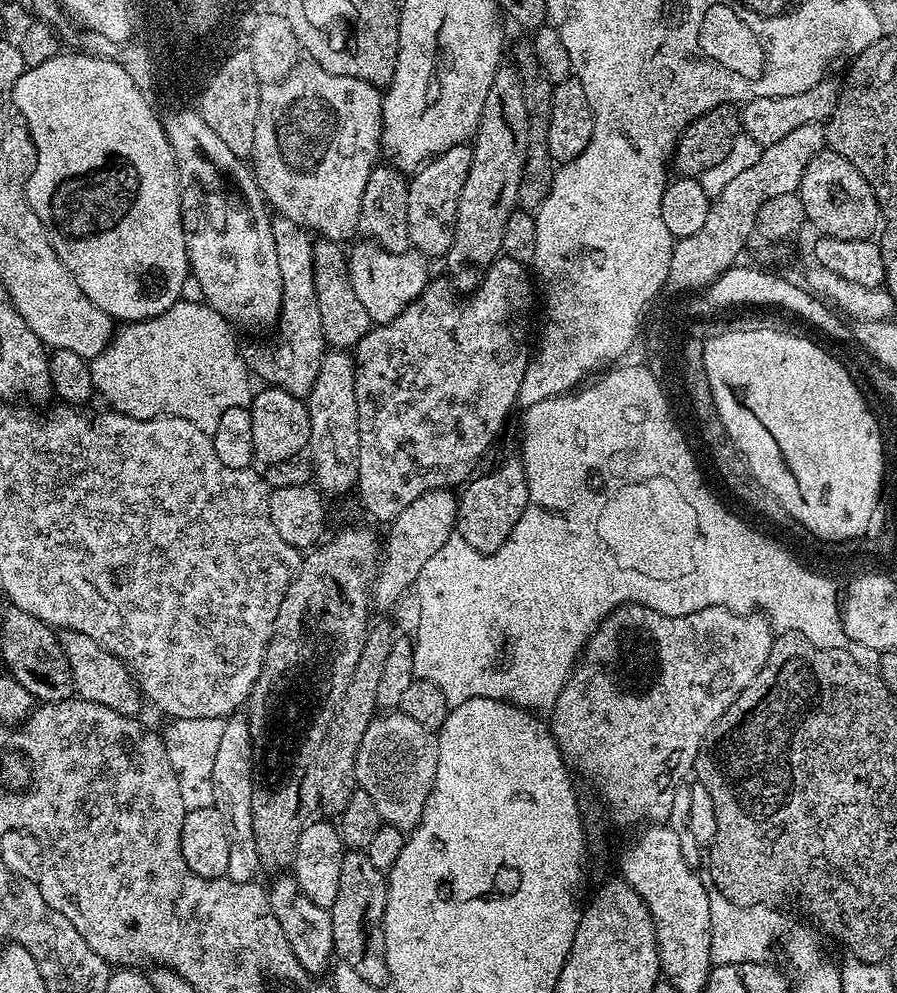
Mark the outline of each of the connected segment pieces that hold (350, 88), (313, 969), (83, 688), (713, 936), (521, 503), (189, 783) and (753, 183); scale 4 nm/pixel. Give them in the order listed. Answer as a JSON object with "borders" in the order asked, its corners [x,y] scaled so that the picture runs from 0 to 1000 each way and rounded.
{"borders":[[[[332,62],[314,80],[291,88],[283,151],[279,158],[285,186],[311,217],[342,230],[344,235],[363,242],[391,243],[391,238],[401,234],[401,208],[408,179],[412,179],[415,170],[420,168],[426,153],[425,131],[426,93],[420,86],[404,79],[368,75],[347,62]]],[[[312,880],[299,894],[301,912],[305,916],[305,924],[310,924],[310,933],[314,933],[314,941],[319,941],[319,949],[323,949],[323,957],[328,957],[328,965],[341,973],[347,983],[360,984],[372,971],[372,928],[370,919],[365,914],[351,911],[337,900],[329,882]]],[[[71,634],[66,637],[66,641],[74,667],[78,667],[80,692],[88,704],[109,707],[109,711],[123,711],[123,715],[132,715],[132,719],[137,721],[152,721],[155,718],[156,705],[158,709],[156,691],[147,674],[138,666],[105,647],[100,638]]],[[[790,893],[788,904],[792,913],[792,963],[795,972],[851,970],[856,965],[861,948],[874,935],[875,921],[868,915],[856,912],[825,913],[795,893]]],[[[583,462],[562,463],[554,471],[540,475],[535,480],[523,482],[516,488],[508,506],[507,539],[517,543],[527,557],[550,556],[569,542],[569,534],[582,522],[582,514],[589,509],[589,482]]],[[[251,722],[196,724],[183,735],[186,763],[194,772],[205,814],[234,814],[239,812],[237,775],[240,760],[251,735]]],[[[912,124],[881,131],[876,139],[855,146],[841,167],[827,171],[827,175],[822,175],[810,187],[805,187],[805,195],[794,201],[792,216],[787,216],[783,232],[778,232],[778,236],[759,238],[750,245],[744,284],[746,291],[750,290],[759,296],[778,295],[826,261],[824,258],[829,250],[829,241],[843,233],[843,216],[849,203],[891,190],[903,159],[920,152],[919,130],[920,126]]]]}

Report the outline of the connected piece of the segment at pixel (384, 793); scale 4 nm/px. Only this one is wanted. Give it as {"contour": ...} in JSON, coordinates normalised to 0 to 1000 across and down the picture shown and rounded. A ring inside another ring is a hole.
{"contour":[[[433,715],[416,721],[412,731],[408,731],[408,739],[404,739],[404,751],[399,751],[397,788],[399,793],[408,796],[408,800],[412,800],[412,804],[417,804],[417,812],[421,812],[427,829],[452,840],[460,838],[468,831],[475,804],[479,804],[484,779],[488,779],[488,741],[485,736],[470,732],[462,727],[462,723],[445,715]]]}

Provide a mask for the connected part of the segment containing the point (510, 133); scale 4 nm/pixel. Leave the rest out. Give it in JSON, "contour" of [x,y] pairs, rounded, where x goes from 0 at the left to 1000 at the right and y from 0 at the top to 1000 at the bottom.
{"contour":[[[559,63],[557,69],[551,75],[551,83],[546,83],[546,91],[542,91],[542,103],[537,103],[537,115],[535,116],[535,126],[531,132],[528,140],[525,142],[526,162],[522,168],[520,175],[520,187],[515,187],[515,195],[511,199],[511,211],[508,212],[508,227],[504,230],[504,247],[497,255],[497,263],[499,262],[499,274],[502,285],[509,295],[525,296],[528,291],[535,287],[537,280],[542,276],[542,272],[553,263],[554,258],[560,255],[560,235],[564,233],[564,220],[569,220],[571,213],[577,209],[577,187],[582,183],[582,175],[584,174],[584,164],[586,163],[586,151],[589,150],[589,129],[584,126],[583,117],[585,115],[585,99],[582,95],[582,83],[580,82],[579,72],[570,63]]]}

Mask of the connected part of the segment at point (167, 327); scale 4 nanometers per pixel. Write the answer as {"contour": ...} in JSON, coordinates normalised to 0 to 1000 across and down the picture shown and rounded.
{"contour":[[[203,300],[172,321],[135,327],[114,356],[101,362],[101,383],[106,394],[120,403],[119,408],[126,414],[155,423],[172,419],[201,420],[236,438],[252,413],[275,410],[280,406],[281,381],[254,322],[226,303],[210,301]]]}

